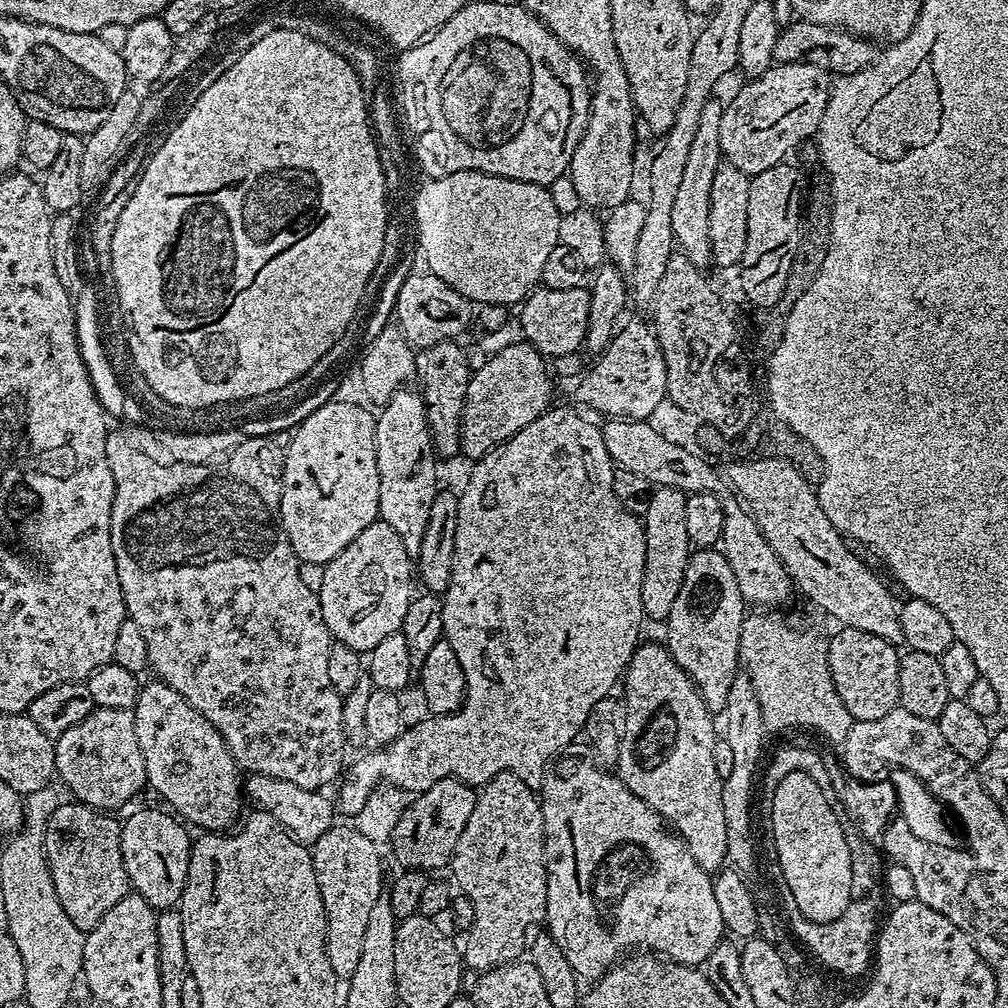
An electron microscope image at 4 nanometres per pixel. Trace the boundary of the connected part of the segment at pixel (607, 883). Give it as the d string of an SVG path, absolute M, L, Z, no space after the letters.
M567 756L557 759L549 767L538 789L544 819L544 861L548 871L547 932L558 942L562 954L566 954L570 966L574 966L577 976L584 982L602 979L613 966L621 963L631 953L628 952L631 948L640 948L636 950L647 950L649 953L659 954L676 964L703 965L710 958L710 954L714 954L714 946L718 946L726 936L722 913L718 910L718 898L714 898L712 889L713 877L706 870L702 870L702 866L698 866L698 862L694 860L694 854L690 854L690 850L684 844L684 839L673 831L668 821L663 820L650 806L646 806L646 802L638 798L638 794L631 792L619 775L612 773L611 776L608 773L611 771L607 767L591 759L590 761L575 760L574 757Z

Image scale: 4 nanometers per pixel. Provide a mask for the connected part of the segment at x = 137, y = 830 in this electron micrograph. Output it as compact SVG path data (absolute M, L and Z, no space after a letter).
M140 808L128 821L125 819L120 829L120 841L131 891L146 898L152 908L172 910L179 905L184 893L192 840L188 836L189 829L171 811L160 808Z

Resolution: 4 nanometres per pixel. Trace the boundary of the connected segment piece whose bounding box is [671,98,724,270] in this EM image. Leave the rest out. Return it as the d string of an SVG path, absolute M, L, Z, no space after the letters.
M716 98L710 99L702 110L698 130L695 131L694 142L690 145L690 154L687 155L683 177L671 211L675 247L684 252L690 258L690 262L694 262L694 266L702 270L707 269L707 264L713 263L710 246L710 186L722 162L718 133L722 130L724 104L716 100Z

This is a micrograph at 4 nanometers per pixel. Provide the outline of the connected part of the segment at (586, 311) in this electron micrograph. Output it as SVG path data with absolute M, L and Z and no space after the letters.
M540 286L529 292L528 299L519 305L518 311L520 311L520 328L524 331L523 339L534 345L541 356L553 358L580 352L590 318L590 291L584 286L566 290Z

